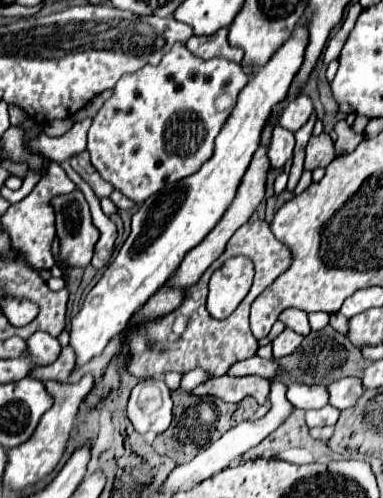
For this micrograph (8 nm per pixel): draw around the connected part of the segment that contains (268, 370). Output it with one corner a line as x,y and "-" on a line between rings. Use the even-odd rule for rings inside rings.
249,357
245,361
239,361
235,365
231,365
229,369
229,375
233,377
245,377
245,375
257,375
257,377
263,377
263,379
275,379
279,377
283,371
279,369
279,363
277,361
267,361
267,359
261,359
261,357

